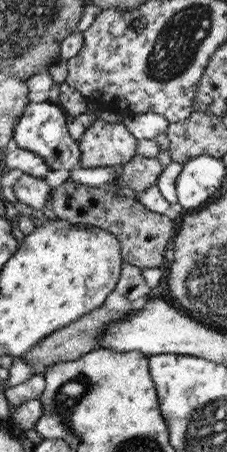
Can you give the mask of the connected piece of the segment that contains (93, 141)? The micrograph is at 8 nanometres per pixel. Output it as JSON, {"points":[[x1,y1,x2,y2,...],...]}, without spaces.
{"points":[[99,118,82,133,78,144,81,148,81,167,86,169,112,167,113,165,121,167,136,155,136,137,129,132,126,126]]}

